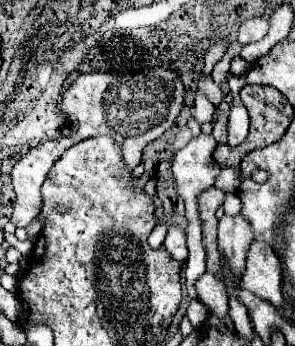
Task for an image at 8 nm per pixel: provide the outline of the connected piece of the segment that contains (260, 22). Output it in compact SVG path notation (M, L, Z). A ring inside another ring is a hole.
M247 19L237 31L237 41L239 41L239 45L259 41L259 39L263 39L267 35L267 29L269 29L267 19Z

